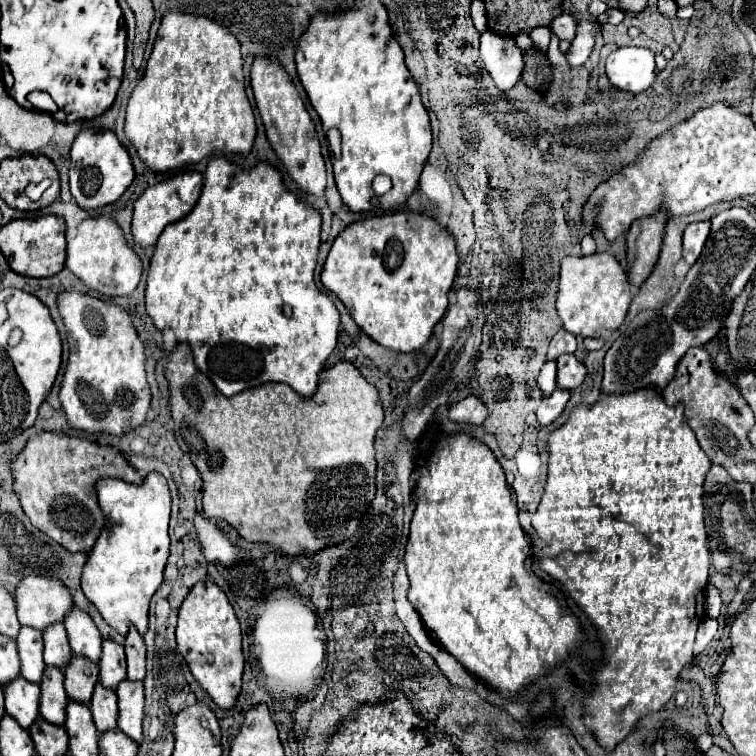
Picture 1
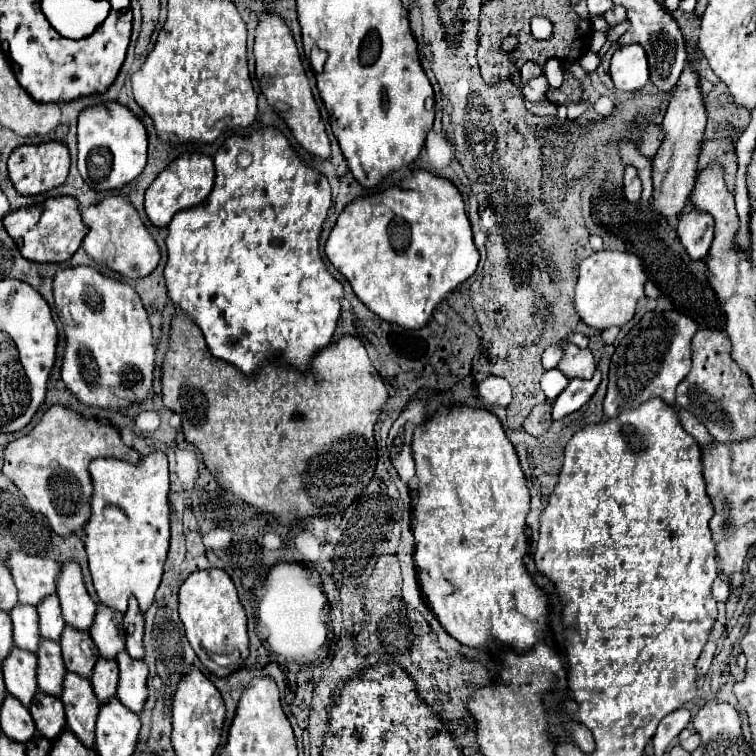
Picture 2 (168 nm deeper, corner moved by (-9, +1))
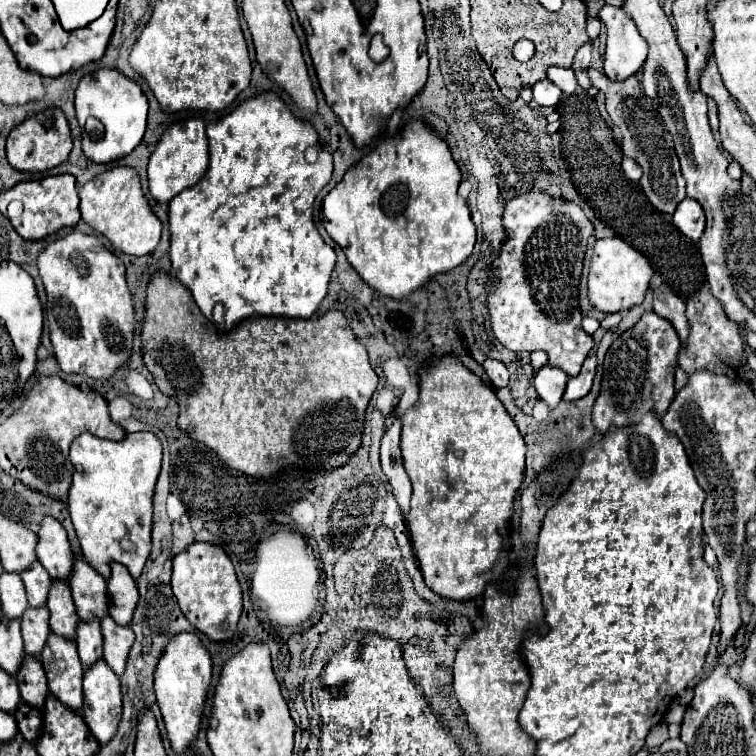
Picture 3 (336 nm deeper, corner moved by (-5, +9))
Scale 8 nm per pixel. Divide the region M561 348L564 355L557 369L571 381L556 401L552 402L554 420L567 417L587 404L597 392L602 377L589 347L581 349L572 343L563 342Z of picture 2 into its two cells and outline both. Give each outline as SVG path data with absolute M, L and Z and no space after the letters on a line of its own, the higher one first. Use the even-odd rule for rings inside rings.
M569 342L561 344L564 355L558 362L557 369L568 379L591 379L597 370L597 363L589 347L581 349Z
M597 368L591 379L575 378L569 381L568 386L562 390L556 401L552 402L554 420L567 417L587 404L597 392L601 377L601 370Z

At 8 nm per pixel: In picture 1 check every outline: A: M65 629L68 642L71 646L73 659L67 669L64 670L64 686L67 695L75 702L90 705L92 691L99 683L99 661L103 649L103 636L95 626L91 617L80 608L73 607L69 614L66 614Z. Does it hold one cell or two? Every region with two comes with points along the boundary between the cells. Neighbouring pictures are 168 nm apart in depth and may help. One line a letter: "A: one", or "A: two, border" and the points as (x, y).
A: two, border (74, 655), (82, 655), (97, 665)

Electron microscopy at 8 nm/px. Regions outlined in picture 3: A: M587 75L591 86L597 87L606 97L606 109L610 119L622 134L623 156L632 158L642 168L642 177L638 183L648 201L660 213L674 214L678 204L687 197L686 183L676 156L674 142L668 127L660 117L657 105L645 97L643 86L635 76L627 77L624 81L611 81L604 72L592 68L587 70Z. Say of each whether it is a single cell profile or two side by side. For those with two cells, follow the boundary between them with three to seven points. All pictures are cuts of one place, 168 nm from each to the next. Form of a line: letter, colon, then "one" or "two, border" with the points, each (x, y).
A: one

